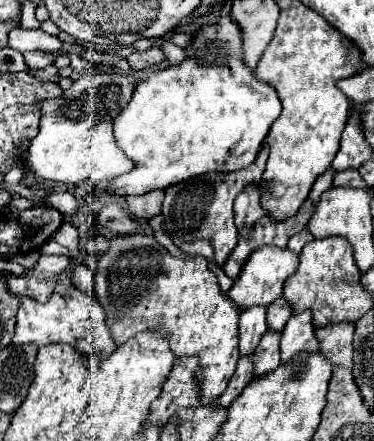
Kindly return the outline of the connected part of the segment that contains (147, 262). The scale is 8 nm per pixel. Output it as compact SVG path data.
M113 237L109 241L109 251L97 259L97 265L99 269L95 273L95 295L105 311L105 323L111 329L115 345L125 343L127 339L133 339L143 331L161 329L163 337L171 347L171 353L177 359L191 355L199 359L199 369L195 371L193 379L199 387L201 403L209 405L213 399L217 399L225 391L239 361L239 349L237 349L239 309L219 289L217 277L209 275L207 261L203 257L191 257L191 261L179 261L159 245L153 249L149 247L131 249L129 237Z

